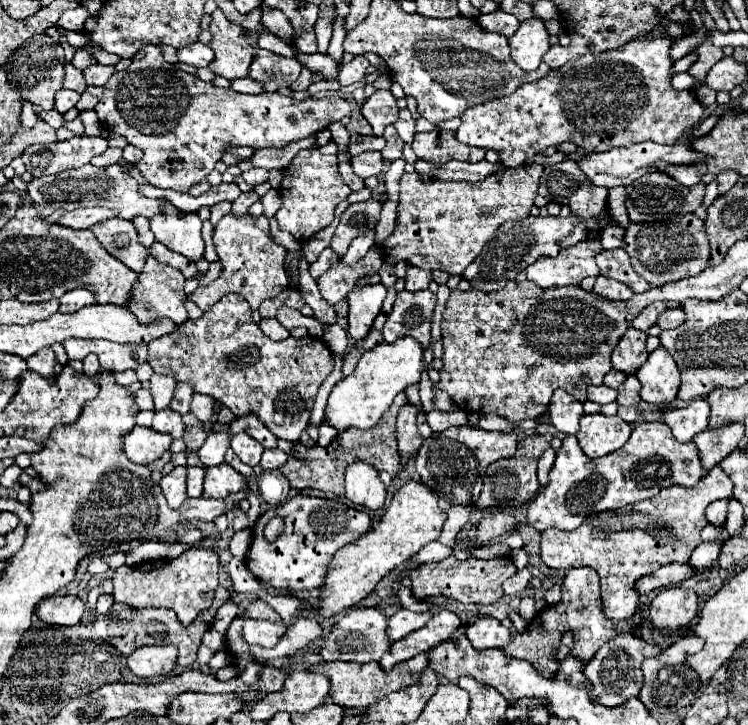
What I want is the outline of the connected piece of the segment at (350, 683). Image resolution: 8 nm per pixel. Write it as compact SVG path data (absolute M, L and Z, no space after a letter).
M418 654L418 658L412 658L410 662L402 662L402 664L396 664L394 670L390 672L384 672L380 668L378 662L368 662L368 664L356 664L356 662L330 662L330 664L316 664L316 666L310 666L308 670L310 672L320 672L320 674L326 674L332 682L332 688L330 688L330 696L336 704L340 706L346 706L346 708L368 708L372 706L376 700L384 698L386 694L390 692L396 692L400 688L408 688L412 684L416 684L424 672L424 668L428 666L428 658L430 654Z

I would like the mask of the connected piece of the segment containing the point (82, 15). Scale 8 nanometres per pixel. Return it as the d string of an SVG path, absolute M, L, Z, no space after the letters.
M80 6L80 8L76 8L76 10L66 10L62 16L60 16L60 20L58 20L58 24L62 26L62 28L66 28L66 30L76 30L76 32L80 32L82 30L82 22L88 18L88 8L86 6Z

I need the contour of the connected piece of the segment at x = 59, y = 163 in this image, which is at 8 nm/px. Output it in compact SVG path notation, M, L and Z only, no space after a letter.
M74 136L64 142L32 144L22 152L22 162L34 178L58 174L68 168L80 168L108 148L102 136Z

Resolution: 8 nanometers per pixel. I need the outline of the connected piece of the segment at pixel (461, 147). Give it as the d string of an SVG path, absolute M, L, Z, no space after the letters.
M434 128L432 132L414 134L412 150L420 160L432 160L432 162L448 162L448 160L466 160L466 162L480 162L484 160L486 148L474 148L468 144L458 142L454 132L442 132L440 128Z

